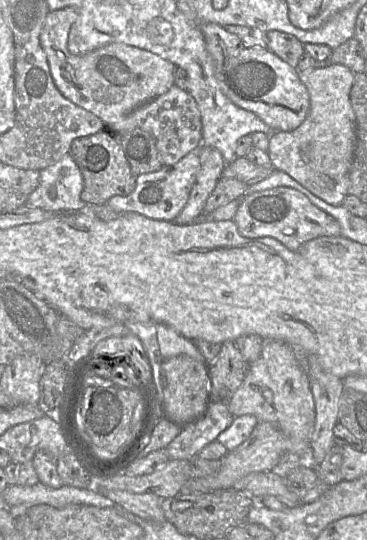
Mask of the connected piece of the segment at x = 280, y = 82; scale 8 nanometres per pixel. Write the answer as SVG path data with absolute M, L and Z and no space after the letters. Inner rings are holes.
M200 23L215 77L224 95L236 106L257 115L275 132L298 128L310 110L310 96L297 70L268 48L247 47L235 34L215 23Z

